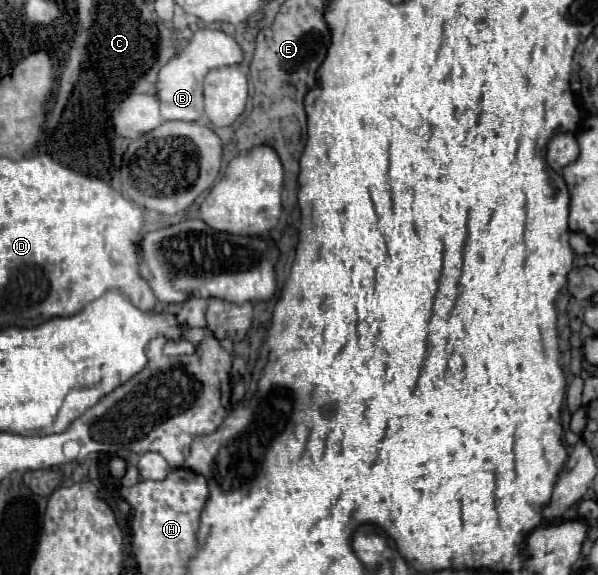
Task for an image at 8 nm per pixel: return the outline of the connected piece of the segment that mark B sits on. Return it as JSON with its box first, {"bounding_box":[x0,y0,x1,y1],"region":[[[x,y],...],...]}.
{"bounding_box":[157,28,243,122],"region":[[[201,28],[193,34],[187,48],[173,56],[161,70],[159,70],[159,84],[157,96],[161,102],[161,116],[163,120],[183,120],[195,122],[203,118],[203,80],[207,72],[225,66],[239,66],[243,62],[243,50],[239,42],[225,34],[223,30],[215,28]]]}

